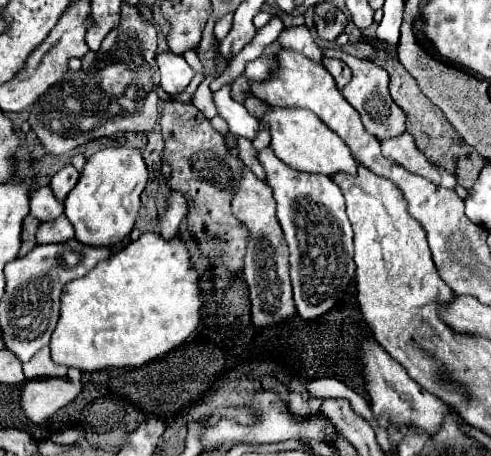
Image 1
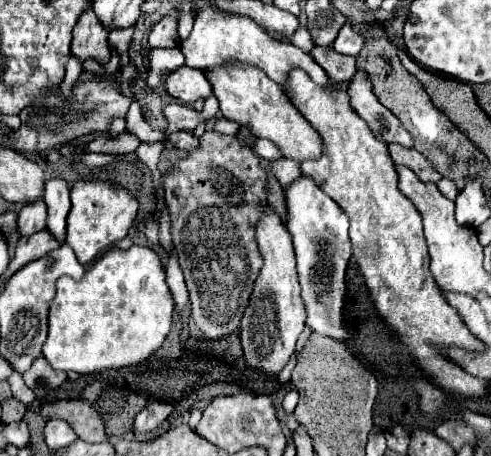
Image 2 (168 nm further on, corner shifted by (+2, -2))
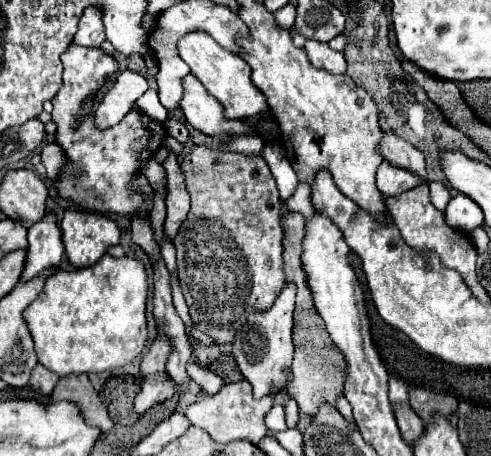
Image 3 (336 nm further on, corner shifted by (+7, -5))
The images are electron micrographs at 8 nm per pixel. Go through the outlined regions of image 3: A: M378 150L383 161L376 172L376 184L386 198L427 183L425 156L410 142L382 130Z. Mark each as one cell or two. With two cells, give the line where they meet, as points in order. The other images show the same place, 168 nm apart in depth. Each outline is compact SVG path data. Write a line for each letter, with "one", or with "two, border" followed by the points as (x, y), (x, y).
A: two, border (383, 159), (385, 158), (391, 163), (406, 167), (415, 172), (423, 182)

